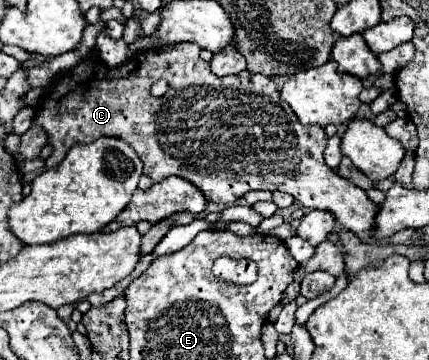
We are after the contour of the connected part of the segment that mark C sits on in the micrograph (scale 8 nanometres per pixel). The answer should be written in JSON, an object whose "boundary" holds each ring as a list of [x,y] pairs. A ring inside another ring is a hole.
{"boundary":[[[183,42],[169,52],[145,50],[117,68],[107,68],[101,58],[89,56],[87,62],[69,70],[71,74],[57,76],[57,82],[49,86],[43,108],[35,118],[35,122],[41,122],[49,134],[49,144],[53,146],[53,154],[45,160],[47,168],[55,168],[75,144],[89,144],[101,136],[115,136],[125,140],[137,152],[143,162],[143,174],[153,182],[161,182],[169,176],[181,176],[199,186],[209,202],[217,204],[231,204],[251,190],[281,190],[291,194],[303,208],[317,208],[335,214],[337,222],[357,234],[363,242],[377,242],[373,240],[377,206],[361,188],[341,178],[335,170],[329,170],[323,158],[323,150],[327,146],[323,128],[303,126],[289,104],[281,100],[277,84],[271,78],[251,74],[249,70],[241,72],[241,76],[217,78],[209,70],[209,62],[205,62],[199,52],[201,48],[197,44]],[[159,78],[169,82],[169,92],[163,98],[153,98],[149,90]]]}

